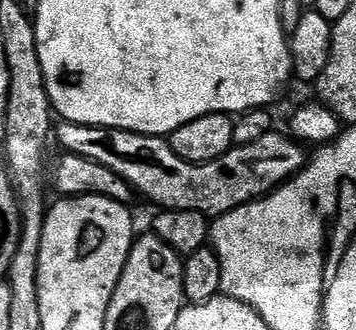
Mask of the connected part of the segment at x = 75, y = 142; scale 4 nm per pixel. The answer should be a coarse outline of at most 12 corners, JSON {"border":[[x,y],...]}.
{"border":[[58,121],[61,150],[161,210],[212,220],[282,186],[306,147],[271,132],[210,162],[164,137]]}

